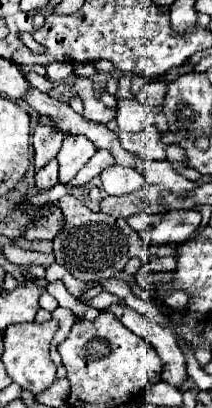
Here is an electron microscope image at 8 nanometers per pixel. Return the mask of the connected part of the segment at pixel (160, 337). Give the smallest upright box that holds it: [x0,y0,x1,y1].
[103,302,187,388]

